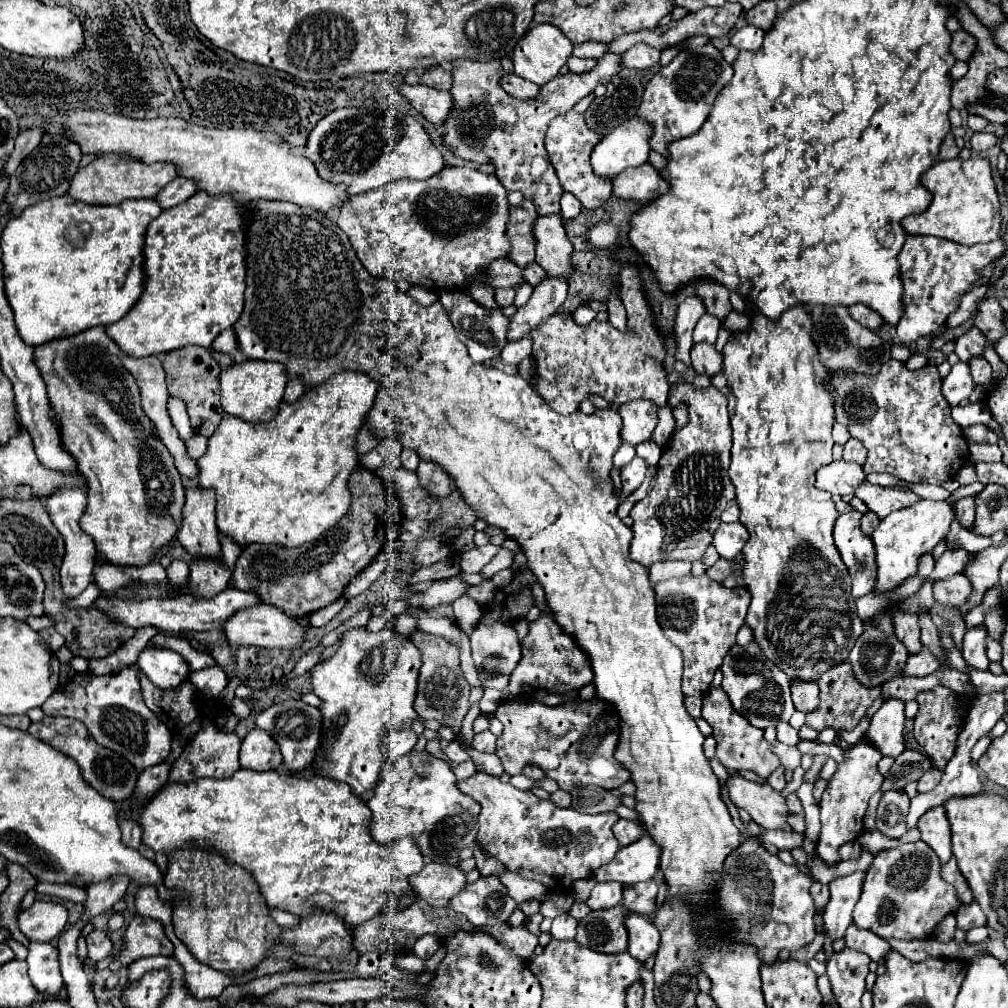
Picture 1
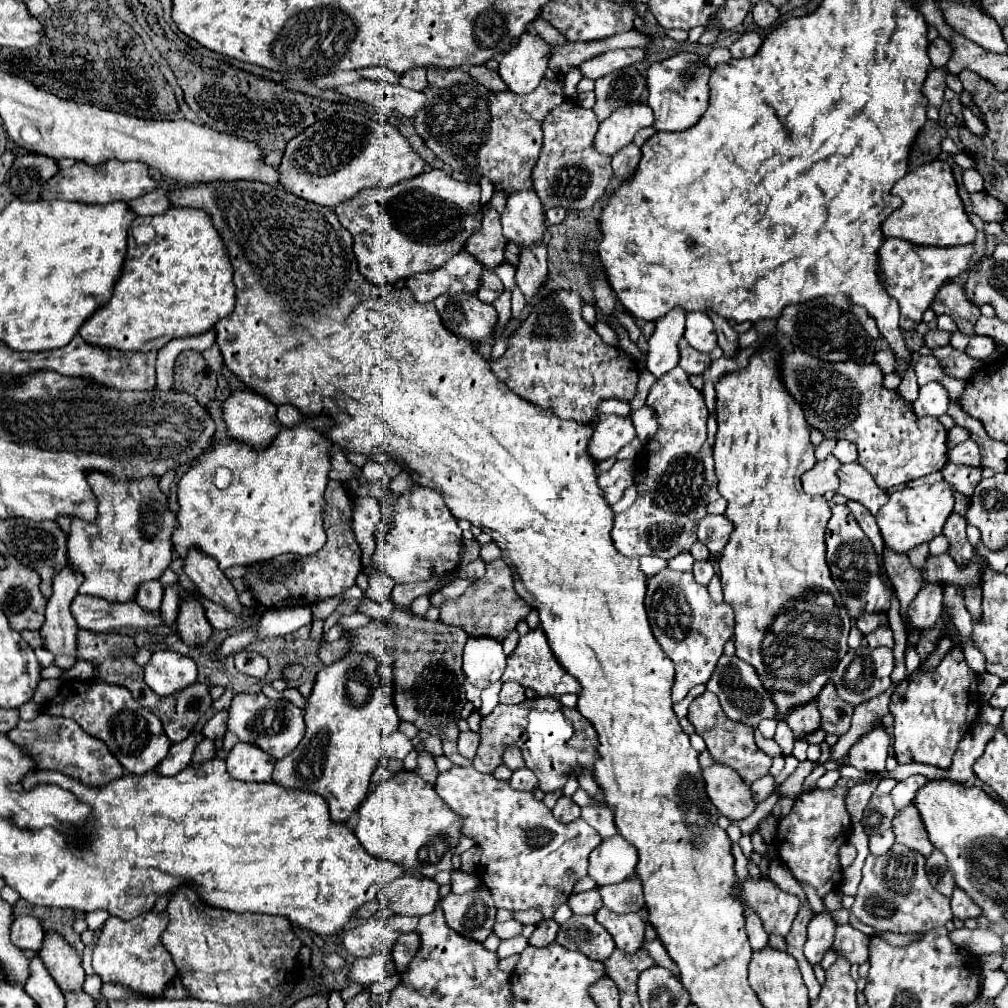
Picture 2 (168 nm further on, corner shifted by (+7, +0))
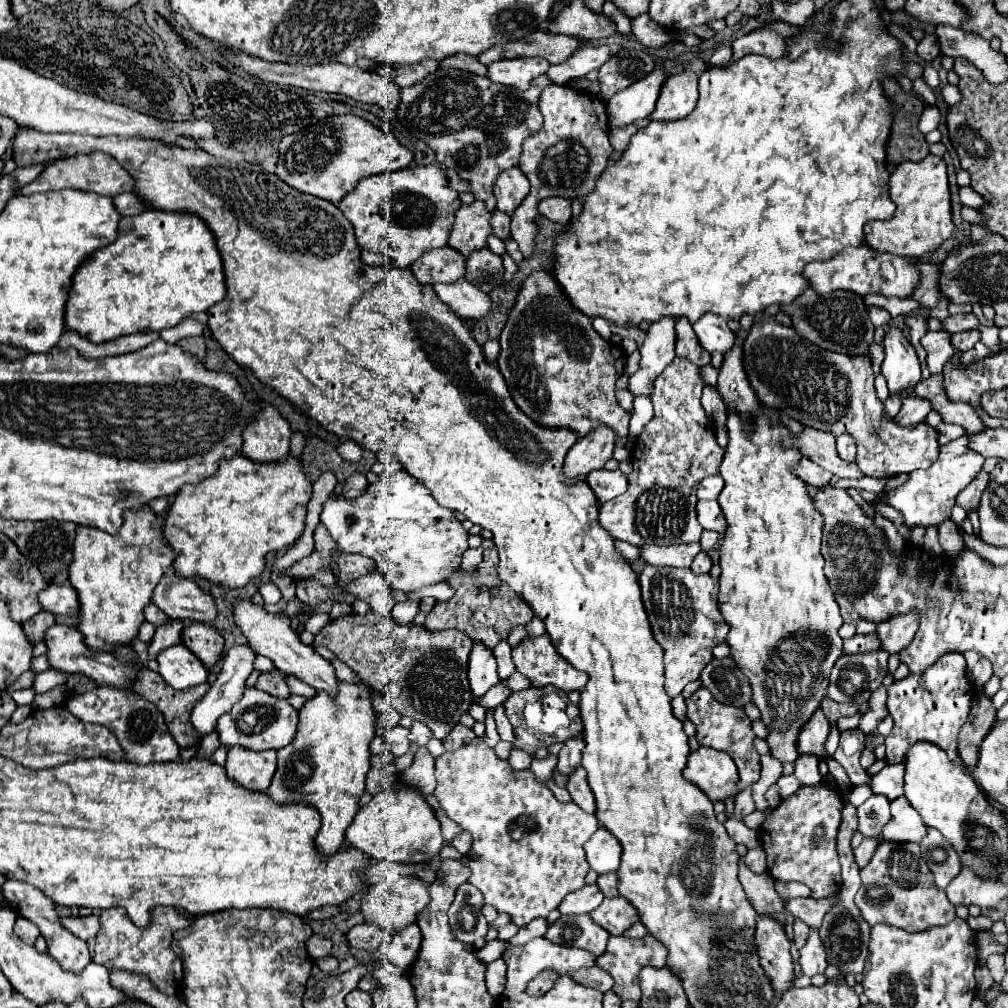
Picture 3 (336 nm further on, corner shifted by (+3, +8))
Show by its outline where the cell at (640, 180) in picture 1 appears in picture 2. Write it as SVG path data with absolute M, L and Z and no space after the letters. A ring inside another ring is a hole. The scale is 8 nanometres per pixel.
M630 143L630 147L624 147L622 151L618 151L618 155L612 157L612 169L614 169L614 175L624 181L628 179L636 165L638 165L638 159L640 159L640 147L636 147L634 143Z

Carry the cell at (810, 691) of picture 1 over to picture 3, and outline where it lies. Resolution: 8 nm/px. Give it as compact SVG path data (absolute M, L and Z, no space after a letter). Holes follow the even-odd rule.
M820 709L814 711L814 715L806 721L806 725L800 729L798 735L798 751L800 753L814 753L818 757L824 757L824 741L830 733L830 723L824 717Z

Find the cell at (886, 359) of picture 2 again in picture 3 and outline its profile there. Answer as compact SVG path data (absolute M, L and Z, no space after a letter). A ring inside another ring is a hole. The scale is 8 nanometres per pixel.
M872 343L872 345L870 345L870 357L872 357L872 369L874 369L874 373L878 375L878 373L880 373L880 365L882 365L882 361L884 361L884 349L882 349L882 345Z

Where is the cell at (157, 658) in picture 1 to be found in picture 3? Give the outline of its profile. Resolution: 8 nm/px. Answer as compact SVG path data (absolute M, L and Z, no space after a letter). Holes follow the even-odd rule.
M182 643L164 649L158 655L158 673L172 689L188 689L208 679L204 663Z

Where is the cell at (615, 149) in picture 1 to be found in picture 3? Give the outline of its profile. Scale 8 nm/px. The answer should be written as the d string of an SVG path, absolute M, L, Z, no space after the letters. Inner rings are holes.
M656 69L646 79L634 83L634 87L628 87L626 91L614 95L606 103L610 127L618 129L634 123L636 119L650 117L658 99L658 91L662 87L660 83L664 83L664 79L666 79L664 71Z

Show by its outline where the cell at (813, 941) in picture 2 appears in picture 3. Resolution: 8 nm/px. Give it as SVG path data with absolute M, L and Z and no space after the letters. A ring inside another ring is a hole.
M810 929L810 937L806 945L800 949L800 965L802 965L802 973L808 977L814 977L816 973L824 973L828 963L818 929Z

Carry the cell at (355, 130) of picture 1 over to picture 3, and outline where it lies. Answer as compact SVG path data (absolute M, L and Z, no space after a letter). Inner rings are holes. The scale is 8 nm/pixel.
M336 115L336 117L326 117L322 123L316 123L298 133L286 135L280 143L276 175L282 181L286 181L290 187L294 187L296 191L302 191L302 193L308 193L308 195L314 195L320 199L328 199L330 203L338 205L340 199L344 195L348 195L360 179L376 175L376 173L390 173L390 171L406 169L406 167L410 167L412 161L414 161L414 153L410 149L400 145L392 135L380 131L366 119L356 117L356 115Z

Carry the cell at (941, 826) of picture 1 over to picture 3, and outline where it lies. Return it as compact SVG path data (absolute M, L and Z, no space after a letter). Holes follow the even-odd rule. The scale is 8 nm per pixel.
M906 797L894 799L890 805L890 811L892 811L892 819L882 829L884 841L890 839L896 843L902 843L902 841L920 843L924 839L926 825L922 823L922 817L918 815L918 811L910 805Z

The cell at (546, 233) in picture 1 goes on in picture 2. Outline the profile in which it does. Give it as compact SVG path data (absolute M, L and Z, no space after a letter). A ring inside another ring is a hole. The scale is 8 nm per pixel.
M514 191L506 199L506 207L500 213L502 231L508 241L516 245L536 245L544 239L546 221L540 199L534 191Z

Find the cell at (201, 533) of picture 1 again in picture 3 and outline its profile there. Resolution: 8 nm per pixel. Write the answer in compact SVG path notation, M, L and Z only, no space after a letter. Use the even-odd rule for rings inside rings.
M238 599L238 601L234 601L234 619L236 619L238 629L244 633L244 637L250 643L250 647L258 655L268 657L282 673L296 675L304 683L312 685L316 691L322 691L324 689L324 691L330 691L330 695L334 695L334 691L336 691L334 667L330 665L330 661L326 661L324 657L320 657L314 651L312 645L304 645L300 641L300 637L292 631L288 617L282 619L278 615L272 615L262 605L252 603L250 599Z

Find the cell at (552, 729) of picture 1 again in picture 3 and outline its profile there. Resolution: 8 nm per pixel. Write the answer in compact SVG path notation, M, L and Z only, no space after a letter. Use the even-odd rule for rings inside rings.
M553 685L538 689L530 686L528 689L513 692L508 697L508 701L504 703L504 709L506 709L506 715L508 715L514 728L514 746L520 747L522 751L532 755L532 757L534 757L538 747L550 747L556 741L564 743L572 737L582 737L582 719L580 719L578 705L570 703L568 697Z

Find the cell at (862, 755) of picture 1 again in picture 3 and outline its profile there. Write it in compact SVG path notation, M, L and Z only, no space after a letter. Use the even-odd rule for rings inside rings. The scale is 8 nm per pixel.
M824 783L804 785L792 797L770 811L762 823L760 839L768 855L768 871L776 881L800 881L812 889L812 897L832 897L840 891L840 861L836 833L842 823L840 793Z

